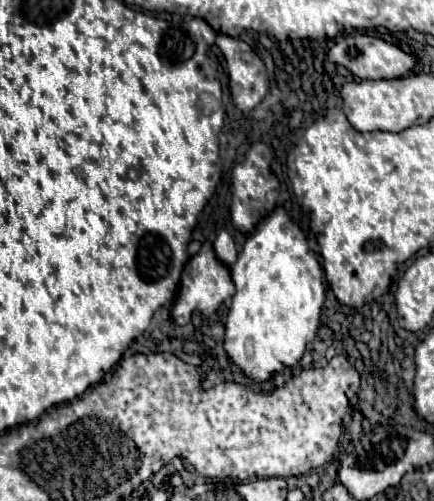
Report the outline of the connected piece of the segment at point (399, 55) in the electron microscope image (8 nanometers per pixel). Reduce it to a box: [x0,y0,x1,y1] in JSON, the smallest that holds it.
[328,35,414,79]

